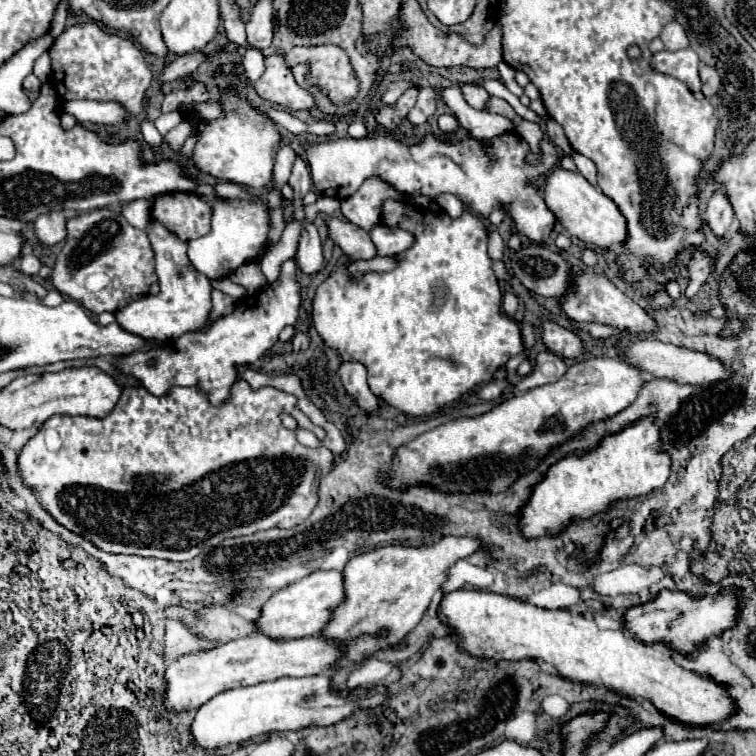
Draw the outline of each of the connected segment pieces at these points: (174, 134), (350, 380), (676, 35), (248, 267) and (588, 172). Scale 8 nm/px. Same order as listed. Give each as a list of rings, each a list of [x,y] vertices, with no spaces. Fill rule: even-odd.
[[[182,120],[182,124],[178,124],[176,128],[172,128],[172,130],[164,136],[164,142],[166,142],[174,152],[178,152],[190,134],[194,134],[192,122],[190,122],[190,120]]]
[[[342,362],[338,368],[342,386],[350,396],[356,398],[356,404],[364,410],[376,410],[380,406],[380,398],[376,398],[366,382],[366,368],[360,362]]]
[[[668,22],[660,32],[660,40],[664,42],[664,48],[670,52],[682,50],[688,46],[686,31],[678,22]]]
[[[256,260],[246,262],[238,270],[234,270],[234,274],[230,274],[230,280],[234,284],[240,284],[246,290],[246,296],[248,294],[256,294],[258,290],[268,286],[266,276],[260,270],[260,262],[256,262]]]
[[[574,152],[572,158],[574,158],[574,162],[576,162],[578,172],[580,172],[592,186],[596,186],[596,166],[594,166],[594,162],[590,162],[586,156],[582,156],[582,154],[578,154],[578,152]]]

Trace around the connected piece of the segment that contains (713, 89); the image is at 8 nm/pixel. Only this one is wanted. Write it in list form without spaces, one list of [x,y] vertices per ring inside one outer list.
[[[702,66],[700,68],[700,78],[702,78],[702,92],[704,92],[704,96],[706,98],[714,96],[718,92],[720,84],[722,84],[718,72],[712,66]]]

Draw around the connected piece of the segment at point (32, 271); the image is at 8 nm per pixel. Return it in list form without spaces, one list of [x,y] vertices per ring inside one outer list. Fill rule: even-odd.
[[[28,254],[28,256],[20,258],[20,272],[24,272],[26,276],[36,276],[40,266],[42,264],[40,264],[40,260],[34,254]]]

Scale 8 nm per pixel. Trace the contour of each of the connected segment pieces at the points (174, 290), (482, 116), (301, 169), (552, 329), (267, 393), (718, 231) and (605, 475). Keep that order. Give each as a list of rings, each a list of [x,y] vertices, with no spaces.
[[[150,220],[146,226],[146,234],[150,238],[150,246],[156,260],[156,274],[160,278],[160,294],[158,296],[144,296],[126,304],[122,310],[116,310],[116,322],[130,334],[142,336],[146,340],[158,342],[174,342],[186,332],[200,330],[208,326],[208,312],[212,308],[210,292],[212,284],[204,274],[198,274],[190,260],[186,258],[186,242],[182,242],[174,232],[166,230],[162,222]]]
[[[450,86],[442,90],[442,98],[448,104],[448,108],[456,114],[460,126],[466,128],[466,132],[476,140],[494,140],[500,134],[514,130],[514,122],[510,122],[504,116],[490,114],[486,110],[474,110],[464,100],[460,86]]]
[[[298,156],[296,162],[294,162],[292,176],[290,176],[288,184],[290,184],[292,190],[294,190],[294,218],[302,218],[302,216],[304,216],[304,208],[302,208],[300,200],[310,192],[312,180],[310,180],[310,172],[308,172],[306,162],[304,162],[300,156]]]
[[[544,320],[540,326],[540,338],[548,352],[554,352],[562,358],[578,358],[584,354],[582,338],[568,328],[562,328],[560,324],[552,320]]]
[[[238,378],[234,382],[234,386],[230,388],[230,396],[226,398],[226,402],[222,406],[210,404],[206,394],[202,394],[198,388],[172,386],[164,396],[154,396],[144,386],[126,388],[122,392],[120,402],[112,410],[112,414],[104,420],[90,418],[90,416],[54,416],[54,418],[48,418],[40,426],[40,430],[22,446],[22,450],[18,454],[18,472],[22,476],[24,486],[28,486],[32,490],[38,504],[58,524],[62,524],[64,528],[82,536],[84,540],[92,542],[102,552],[134,554],[134,556],[144,556],[144,558],[162,558],[162,560],[172,560],[172,562],[184,562],[184,560],[196,558],[200,552],[204,552],[208,548],[218,546],[226,538],[248,536],[248,534],[256,534],[256,532],[268,530],[268,528],[294,528],[294,526],[302,524],[310,516],[314,506],[318,504],[318,482],[320,482],[322,474],[328,474],[334,468],[334,464],[336,464],[334,454],[328,448],[306,448],[302,444],[298,446],[296,430],[290,430],[282,424],[282,414],[292,416],[298,422],[298,428],[306,428],[306,430],[314,432],[316,438],[324,440],[324,436],[326,436],[324,428],[314,426],[312,420],[302,410],[298,410],[296,396],[286,394],[282,390],[276,390],[272,386],[264,386],[264,388],[254,390],[246,380]]]
[[[720,188],[708,200],[706,224],[718,238],[722,238],[730,230],[732,222],[734,222],[734,208],[730,206],[730,200],[726,198],[726,192]]]
[[[642,418],[622,432],[606,436],[602,444],[584,454],[574,454],[552,466],[546,478],[532,488],[530,502],[522,508],[520,528],[526,538],[558,534],[574,518],[590,518],[612,502],[648,494],[670,476],[670,458],[660,450],[660,434],[652,418]]]

